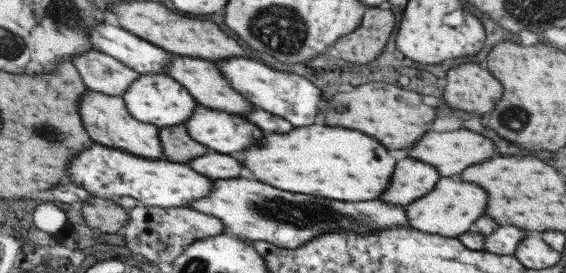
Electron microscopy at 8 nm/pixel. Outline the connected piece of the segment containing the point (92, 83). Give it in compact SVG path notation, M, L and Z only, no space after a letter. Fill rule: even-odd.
M93 49L80 56L72 56L71 61L87 88L104 94L122 96L128 84L132 84L132 80L140 76L128 66L122 66L118 60Z

